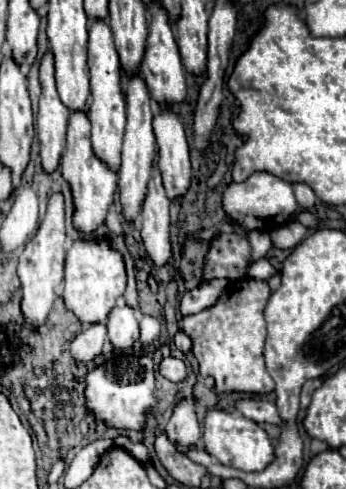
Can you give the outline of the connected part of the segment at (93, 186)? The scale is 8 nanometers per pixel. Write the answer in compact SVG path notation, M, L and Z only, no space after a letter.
M73 111L69 117L69 127L67 127L67 147L61 157L61 175L71 187L73 205L75 205L73 225L77 231L85 235L97 231L105 223L105 217L115 203L115 191L117 191L117 175L101 159L95 157L91 149L89 131L91 131L91 125L87 115Z

